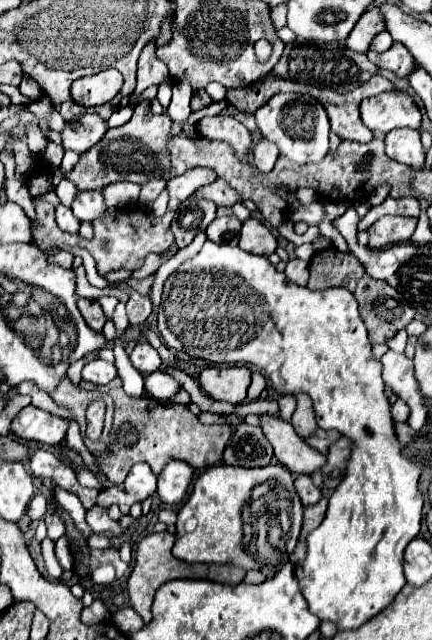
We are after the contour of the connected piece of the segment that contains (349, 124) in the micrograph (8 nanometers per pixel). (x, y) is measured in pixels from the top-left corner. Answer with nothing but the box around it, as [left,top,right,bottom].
[319,76,395,142]

